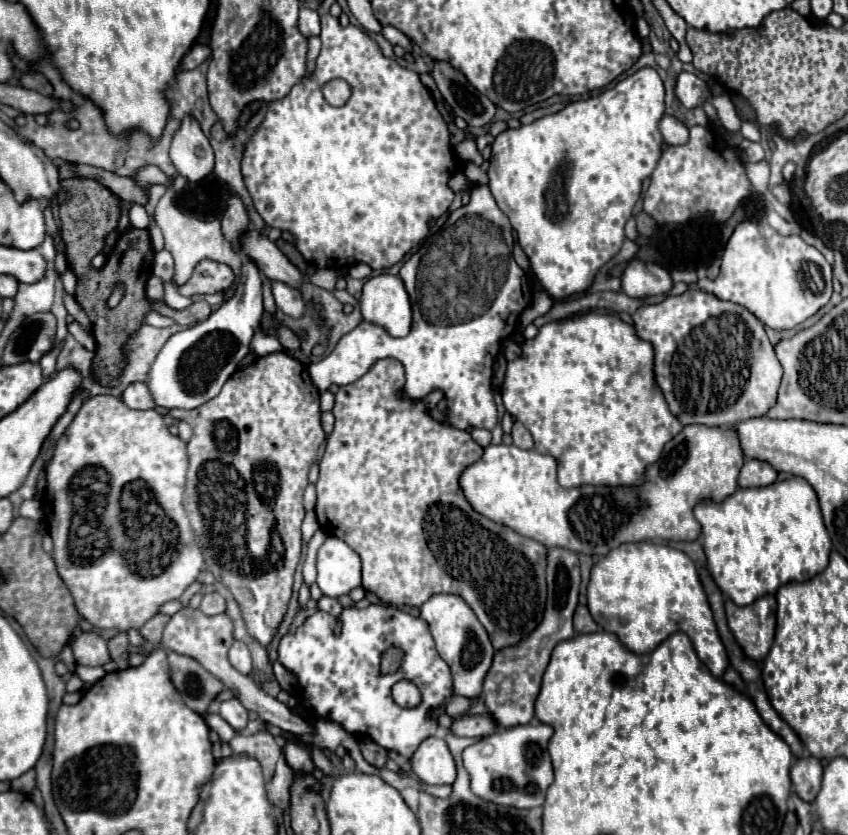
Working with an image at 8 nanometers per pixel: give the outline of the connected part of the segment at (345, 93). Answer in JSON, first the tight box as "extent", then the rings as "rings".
{"extent":[324,80,350,106],"rings":[[[332,80],[324,86],[324,98],[332,106],[344,106],[346,98],[350,98],[350,86],[346,86],[342,80]]]}

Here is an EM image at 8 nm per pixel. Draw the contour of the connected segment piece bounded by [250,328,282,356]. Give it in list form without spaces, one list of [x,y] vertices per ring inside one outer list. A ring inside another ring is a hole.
[[[260,328],[256,330],[254,338],[252,338],[252,352],[256,352],[258,356],[266,356],[270,352],[280,352],[282,350],[282,344],[274,338],[274,336],[266,336]]]

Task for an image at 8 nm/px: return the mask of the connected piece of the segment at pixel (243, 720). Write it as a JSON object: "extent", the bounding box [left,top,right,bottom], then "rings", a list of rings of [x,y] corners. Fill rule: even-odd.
{"extent":[220,698,248,730],"rings":[[[232,698],[232,700],[226,700],[222,702],[220,706],[220,716],[236,730],[244,730],[246,724],[248,724],[248,710],[242,706],[242,702],[238,698]]]}

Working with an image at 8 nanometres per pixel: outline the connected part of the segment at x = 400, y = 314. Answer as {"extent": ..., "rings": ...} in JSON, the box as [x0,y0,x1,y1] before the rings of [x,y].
{"extent":[360,276,412,336],"rings":[[[372,276],[362,290],[360,310],[364,320],[384,326],[392,336],[406,336],[412,324],[412,306],[400,276]]]}

